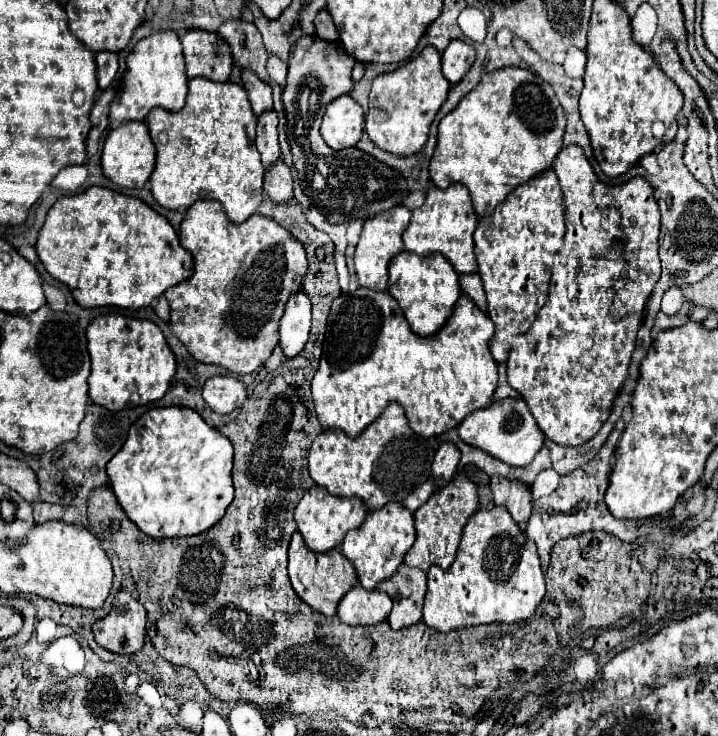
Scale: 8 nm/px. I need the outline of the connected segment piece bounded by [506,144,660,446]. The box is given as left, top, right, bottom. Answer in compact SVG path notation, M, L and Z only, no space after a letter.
M570 144L558 152L554 170L564 192L566 236L560 252L554 256L548 300L532 328L514 342L506 364L508 384L522 394L542 432L558 444L578 446L590 440L602 426L602 420L610 416L614 398L628 378L628 364L644 306L660 278L660 210L652 186L644 178L632 178L614 187L602 184L578 144Z

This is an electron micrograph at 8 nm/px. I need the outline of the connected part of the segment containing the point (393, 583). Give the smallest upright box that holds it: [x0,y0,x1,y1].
[378,564,426,630]

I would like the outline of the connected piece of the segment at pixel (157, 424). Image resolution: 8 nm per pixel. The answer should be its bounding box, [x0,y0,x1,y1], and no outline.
[108,408,234,538]

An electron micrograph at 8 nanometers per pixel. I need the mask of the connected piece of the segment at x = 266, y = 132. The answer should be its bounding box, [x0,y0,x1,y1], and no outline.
[256,110,280,166]

